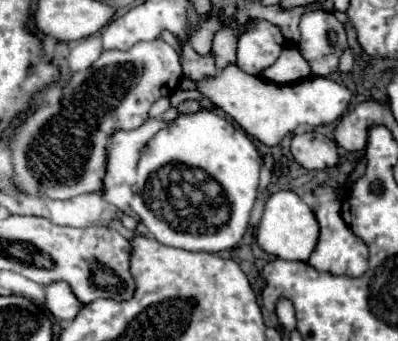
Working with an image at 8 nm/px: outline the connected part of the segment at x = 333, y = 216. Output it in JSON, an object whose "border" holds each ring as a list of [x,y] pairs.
{"border":[[[331,184],[317,186],[313,194],[317,198],[317,206],[313,208],[313,212],[319,222],[319,242],[313,250],[313,254],[309,256],[309,264],[319,272],[329,272],[335,276],[349,276],[349,278],[363,276],[367,272],[369,250],[367,250],[367,244],[359,236],[355,236],[341,218],[343,194],[339,194],[339,190]]]}

